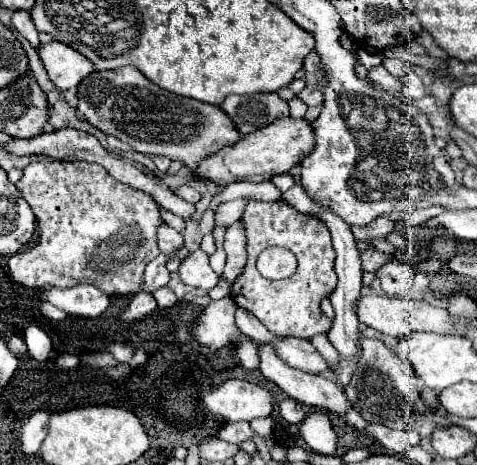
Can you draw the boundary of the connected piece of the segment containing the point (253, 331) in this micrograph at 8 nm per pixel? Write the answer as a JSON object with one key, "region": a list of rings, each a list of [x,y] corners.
{"region":[[[240,307],[235,312],[235,324],[241,332],[255,341],[269,343],[271,340],[283,338],[282,336],[272,335],[255,316]]]}

